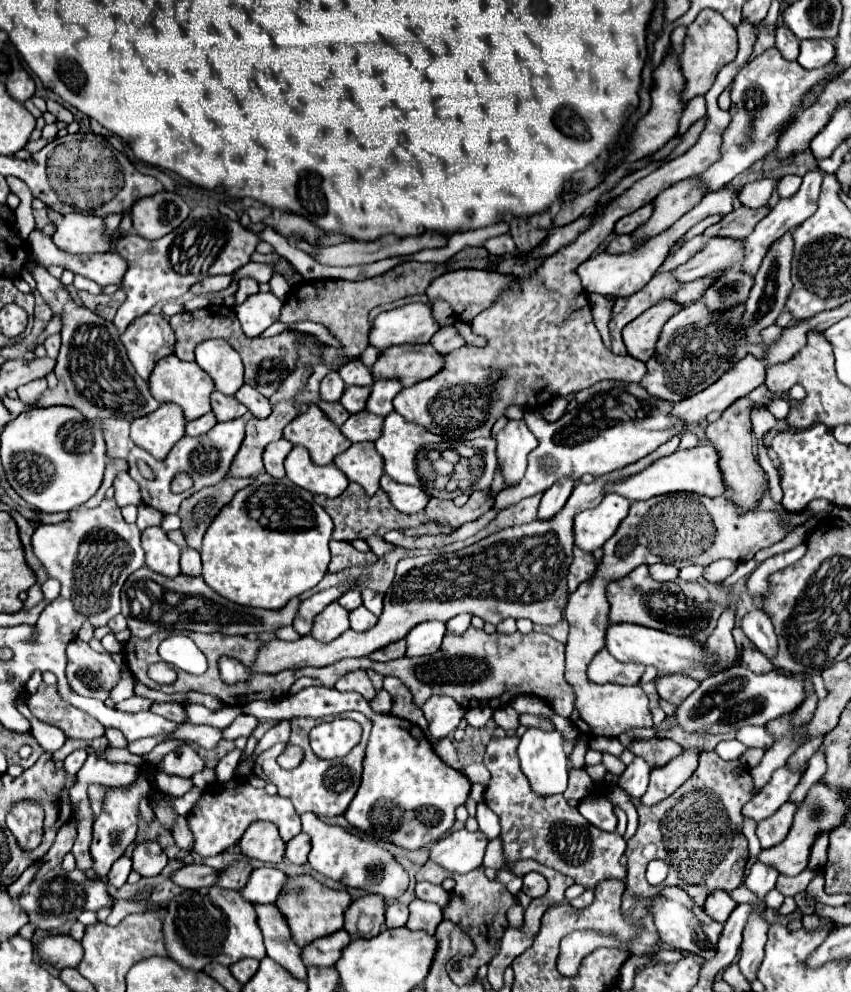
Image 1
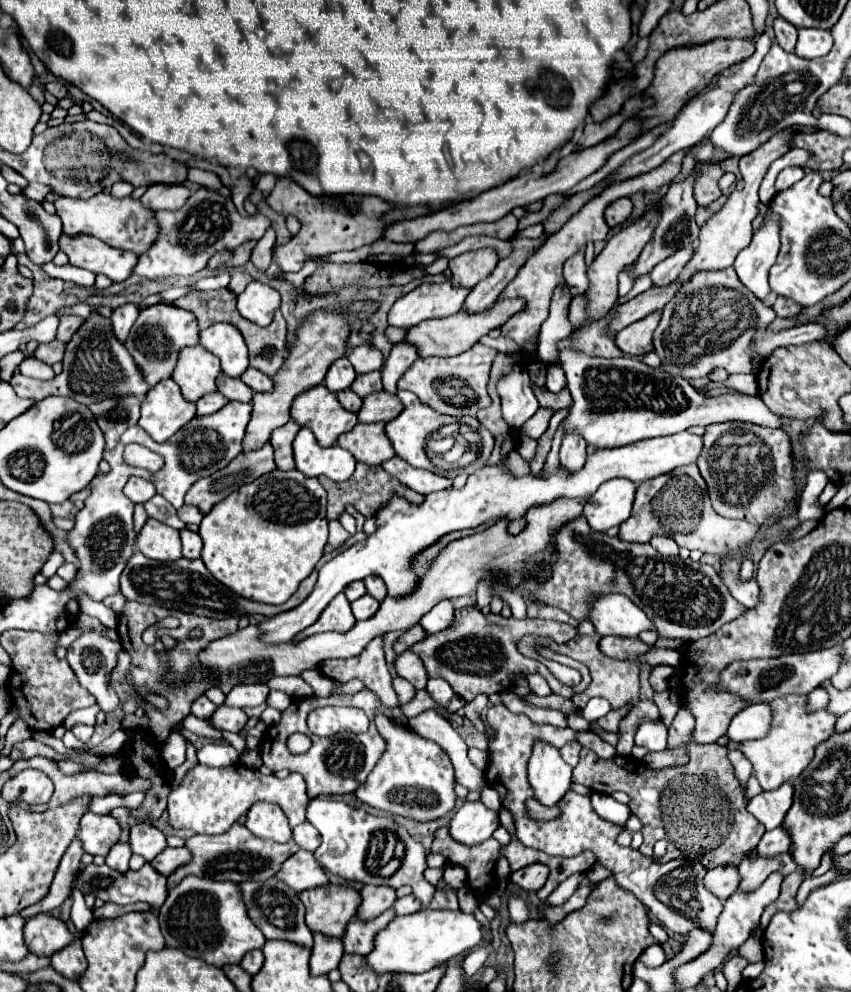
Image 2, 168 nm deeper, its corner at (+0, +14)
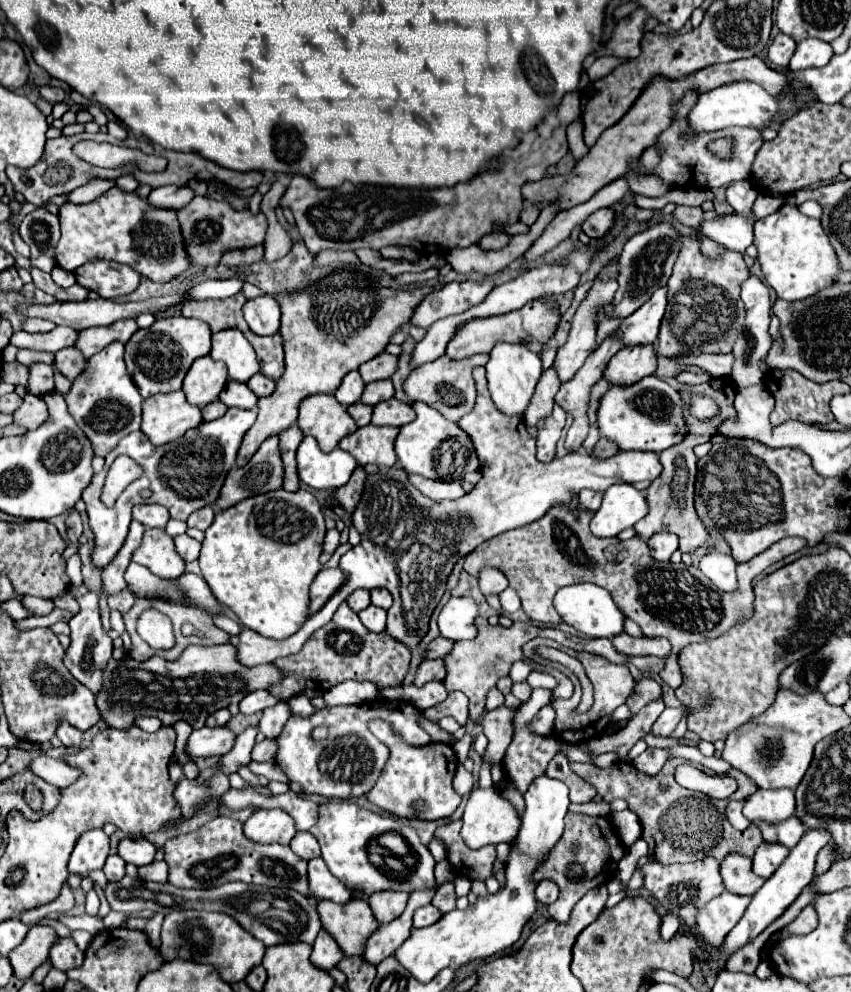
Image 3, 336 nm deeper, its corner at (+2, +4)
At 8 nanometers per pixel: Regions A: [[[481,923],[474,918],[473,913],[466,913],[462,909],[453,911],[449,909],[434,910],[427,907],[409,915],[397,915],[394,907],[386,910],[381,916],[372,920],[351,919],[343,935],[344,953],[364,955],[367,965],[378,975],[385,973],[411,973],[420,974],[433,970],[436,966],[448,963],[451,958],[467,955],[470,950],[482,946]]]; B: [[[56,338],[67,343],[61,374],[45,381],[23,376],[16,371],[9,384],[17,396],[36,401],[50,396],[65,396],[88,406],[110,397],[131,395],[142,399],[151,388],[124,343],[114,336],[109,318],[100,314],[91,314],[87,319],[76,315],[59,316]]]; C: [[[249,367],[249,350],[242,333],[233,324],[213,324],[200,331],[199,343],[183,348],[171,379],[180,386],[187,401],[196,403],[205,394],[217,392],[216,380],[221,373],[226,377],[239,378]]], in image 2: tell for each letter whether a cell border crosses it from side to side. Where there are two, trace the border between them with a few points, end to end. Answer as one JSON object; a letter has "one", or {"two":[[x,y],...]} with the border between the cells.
{"A":{"two":[[397,915],[374,936],[373,948],[365,956]]},"B":{"two":[[85,319],[76,331],[67,343]]},"C":{"two":[[198,343],[218,359],[221,372]]}}

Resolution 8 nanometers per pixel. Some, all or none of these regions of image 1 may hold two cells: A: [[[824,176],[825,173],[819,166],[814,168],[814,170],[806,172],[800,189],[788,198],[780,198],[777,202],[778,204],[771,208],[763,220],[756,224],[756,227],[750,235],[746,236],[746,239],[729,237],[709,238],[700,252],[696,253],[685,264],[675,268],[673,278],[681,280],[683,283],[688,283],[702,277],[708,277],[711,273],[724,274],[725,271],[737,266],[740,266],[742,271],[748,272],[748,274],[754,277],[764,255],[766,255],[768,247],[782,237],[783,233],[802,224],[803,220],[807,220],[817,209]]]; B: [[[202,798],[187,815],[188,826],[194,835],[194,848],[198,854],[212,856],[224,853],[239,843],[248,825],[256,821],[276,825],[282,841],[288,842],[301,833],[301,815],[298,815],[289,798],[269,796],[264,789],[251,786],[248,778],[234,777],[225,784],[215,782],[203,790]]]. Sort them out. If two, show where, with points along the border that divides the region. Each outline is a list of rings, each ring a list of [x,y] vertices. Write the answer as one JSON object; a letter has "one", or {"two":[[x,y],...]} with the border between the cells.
{"A":{"two":[[744,239],[745,255],[741,265]]},"B":"one"}

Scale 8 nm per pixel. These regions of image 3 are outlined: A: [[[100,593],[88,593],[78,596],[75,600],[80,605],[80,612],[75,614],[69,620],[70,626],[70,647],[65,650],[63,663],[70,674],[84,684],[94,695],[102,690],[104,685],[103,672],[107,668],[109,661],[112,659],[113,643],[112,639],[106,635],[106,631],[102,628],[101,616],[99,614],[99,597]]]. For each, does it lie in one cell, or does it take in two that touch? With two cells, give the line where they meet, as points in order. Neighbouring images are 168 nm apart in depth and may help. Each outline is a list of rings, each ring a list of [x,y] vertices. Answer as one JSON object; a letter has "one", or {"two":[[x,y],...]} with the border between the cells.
{"A":"one"}

